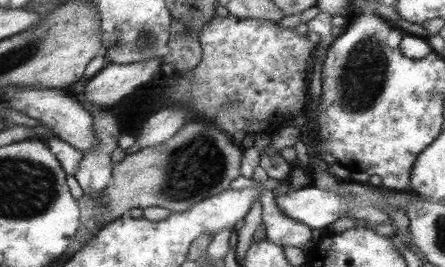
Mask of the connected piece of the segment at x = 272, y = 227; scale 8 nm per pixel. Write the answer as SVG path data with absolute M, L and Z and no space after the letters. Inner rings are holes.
M264 188L260 192L266 240L280 247L302 247L313 241L313 229L284 215L276 206L274 191Z

